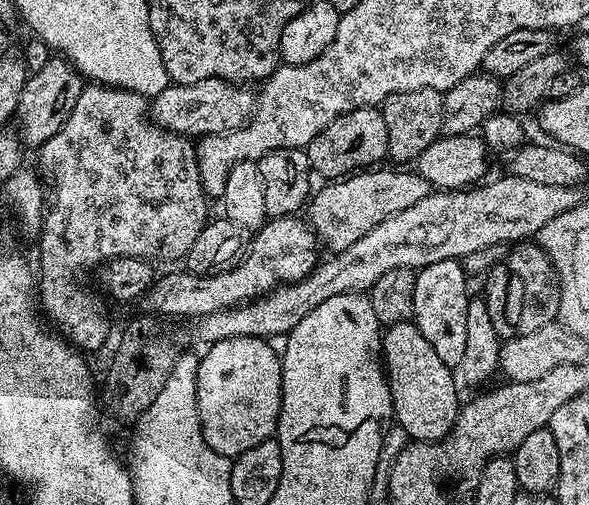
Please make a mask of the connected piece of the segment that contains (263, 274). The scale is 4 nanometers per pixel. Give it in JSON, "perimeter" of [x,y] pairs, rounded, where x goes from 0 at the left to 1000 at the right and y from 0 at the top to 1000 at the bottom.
{"perimeter":[[[496,428],[491,432],[462,432],[448,440],[438,455],[428,461],[426,477],[419,481],[418,503],[394,535],[377,535],[372,543],[328,543],[316,531],[306,531],[306,535],[294,537],[292,543],[272,541],[265,549],[263,560],[236,592],[234,612],[243,612],[238,616],[250,626],[282,626],[285,632],[324,628],[326,634],[336,634],[351,622],[367,622],[397,606],[409,606],[414,598],[440,590],[458,574],[469,574],[470,568],[489,558],[509,558],[518,547],[525,547],[525,539],[533,535],[538,525],[535,457],[516,434],[514,440],[511,434],[513,430]]]}

